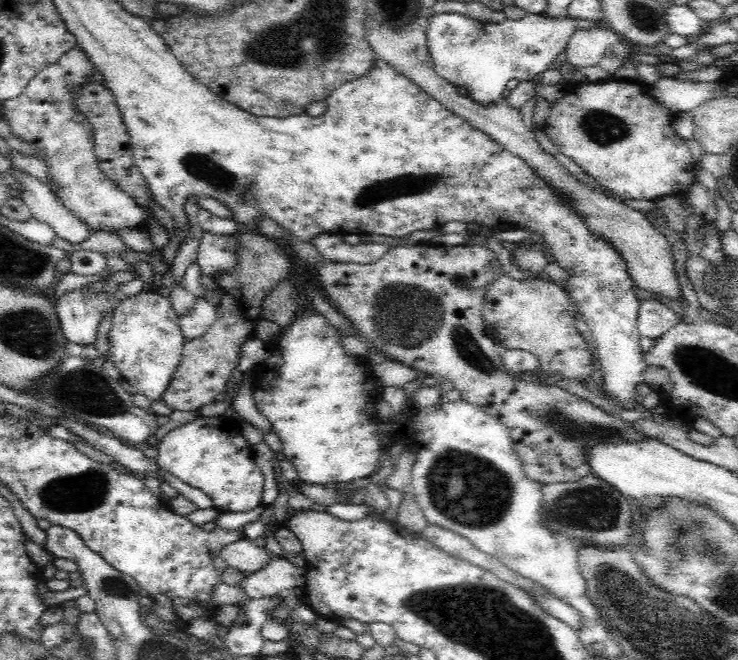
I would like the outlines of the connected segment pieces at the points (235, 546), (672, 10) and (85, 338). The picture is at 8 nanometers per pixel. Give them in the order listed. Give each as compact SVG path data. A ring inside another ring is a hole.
M240 539L224 546L220 557L226 561L228 566L244 572L257 572L268 564L271 552L266 547L257 546L250 539Z
M671 3L664 10L664 21L674 34L681 34L690 40L703 32L702 26L705 23L688 5Z
M84 287L70 290L55 300L55 309L64 336L69 342L80 344L80 346L94 344L97 341L98 329L102 318L106 314L112 313L117 305L118 302L112 302L108 299L108 293L104 293L104 291L90 293Z

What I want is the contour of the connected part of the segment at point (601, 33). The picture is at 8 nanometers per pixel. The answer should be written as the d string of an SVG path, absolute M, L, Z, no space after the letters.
M608 26L578 29L568 40L562 59L573 66L593 67L599 64L610 46L620 42L619 34Z

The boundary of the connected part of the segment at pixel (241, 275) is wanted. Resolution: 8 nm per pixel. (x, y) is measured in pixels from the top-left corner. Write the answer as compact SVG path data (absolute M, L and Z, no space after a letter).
M245 229L232 236L240 242L240 248L236 250L238 266L234 272L210 276L217 283L217 292L223 297L216 306L217 318L209 331L184 345L174 380L170 381L163 394L164 402L173 410L198 411L214 401L217 394L226 392L226 382L232 377L232 370L239 365L240 346L253 337L252 330L259 319L264 297L280 280L293 276L290 253L282 244Z

